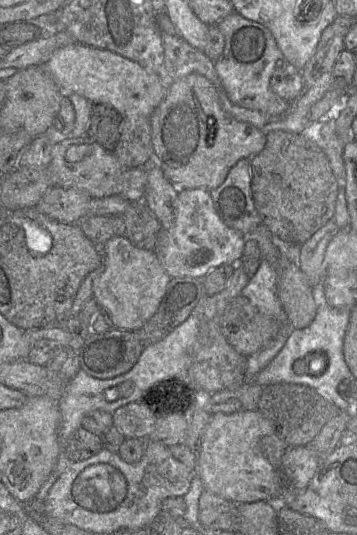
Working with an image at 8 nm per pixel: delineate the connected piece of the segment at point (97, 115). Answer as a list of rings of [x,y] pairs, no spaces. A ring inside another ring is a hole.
[[[92,102],[87,136],[104,149],[114,152],[120,139],[123,116],[114,108]]]

